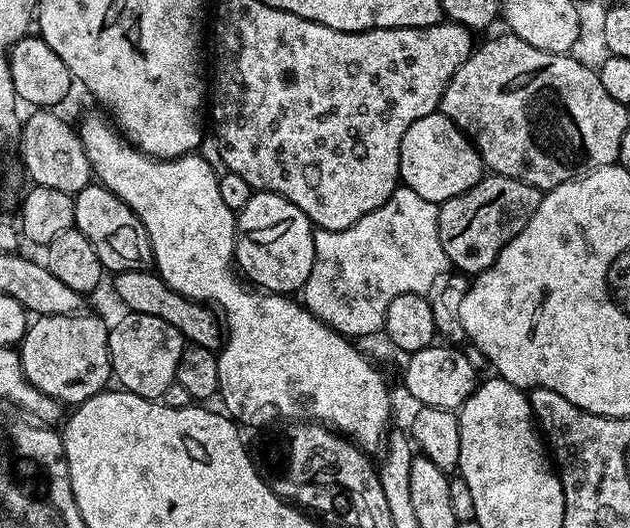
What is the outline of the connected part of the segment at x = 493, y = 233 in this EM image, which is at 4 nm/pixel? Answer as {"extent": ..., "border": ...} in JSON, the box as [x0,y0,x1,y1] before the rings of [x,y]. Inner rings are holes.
{"extent":[438,173,542,277],"border":[[[488,173],[470,189],[466,189],[466,193],[458,193],[458,197],[450,197],[444,203],[439,204],[438,237],[442,241],[442,249],[446,249],[449,264],[457,272],[468,277],[475,277],[481,271],[490,269],[498,253],[502,253],[502,249],[514,237],[518,237],[522,229],[526,229],[526,221],[534,217],[534,209],[538,209],[541,194],[542,192],[534,185],[526,185],[517,179]]]}

